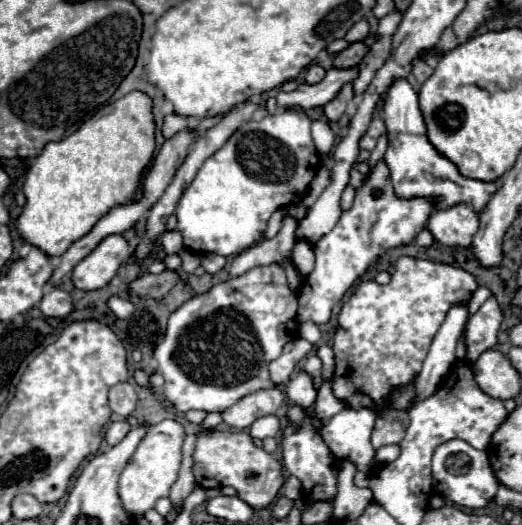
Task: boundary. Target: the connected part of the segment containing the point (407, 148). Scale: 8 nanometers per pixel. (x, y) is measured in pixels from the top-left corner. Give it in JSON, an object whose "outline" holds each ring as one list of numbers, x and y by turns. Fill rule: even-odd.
{"outline":[[398,80,390,86,390,90,386,92,386,100,384,100,384,122,388,128,388,150,384,154,384,162,390,170,390,184,394,188,394,194,398,198,410,200,410,198,428,198,434,206,434,210,444,210,446,206,452,204,460,204,460,202,468,202,474,206,476,212,480,212,480,208,484,208,484,204,488,204,492,192,496,190,494,182,480,182,480,180,468,180,464,176,460,176,458,168,446,160,444,156,440,156,432,144,428,144,426,132,424,132,424,118,420,116,420,108,418,108,418,94,412,90,412,86,406,80],[434,182,454,182,456,186,460,186,460,196,452,196,446,192,440,192,438,186,434,190]]}

